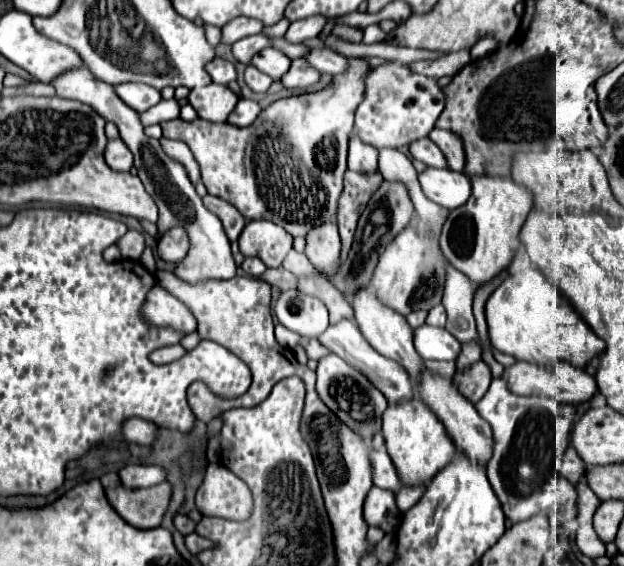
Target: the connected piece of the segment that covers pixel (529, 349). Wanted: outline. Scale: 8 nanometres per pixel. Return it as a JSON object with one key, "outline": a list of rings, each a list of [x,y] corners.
{"outline":[[[536,267],[510,275],[496,287],[486,301],[486,323],[492,347],[512,355],[516,361],[544,367],[566,361],[584,369],[606,349],[606,343],[590,331],[562,291]]]}

